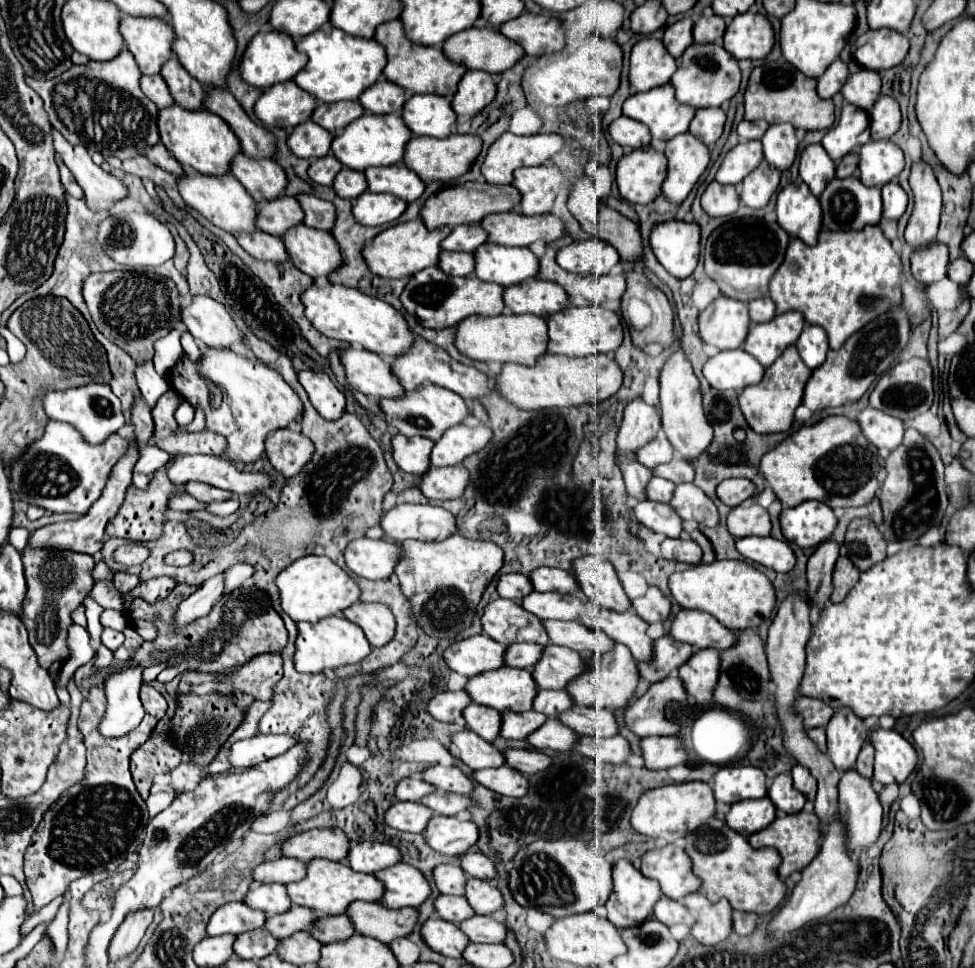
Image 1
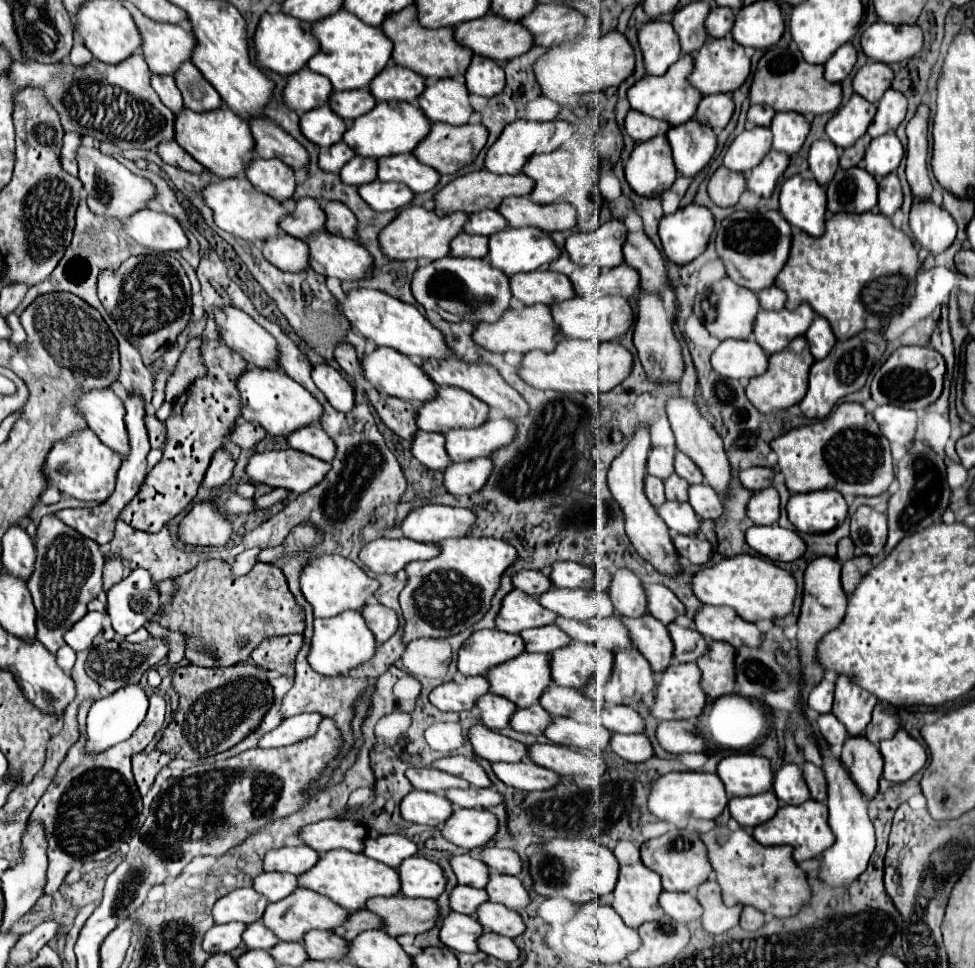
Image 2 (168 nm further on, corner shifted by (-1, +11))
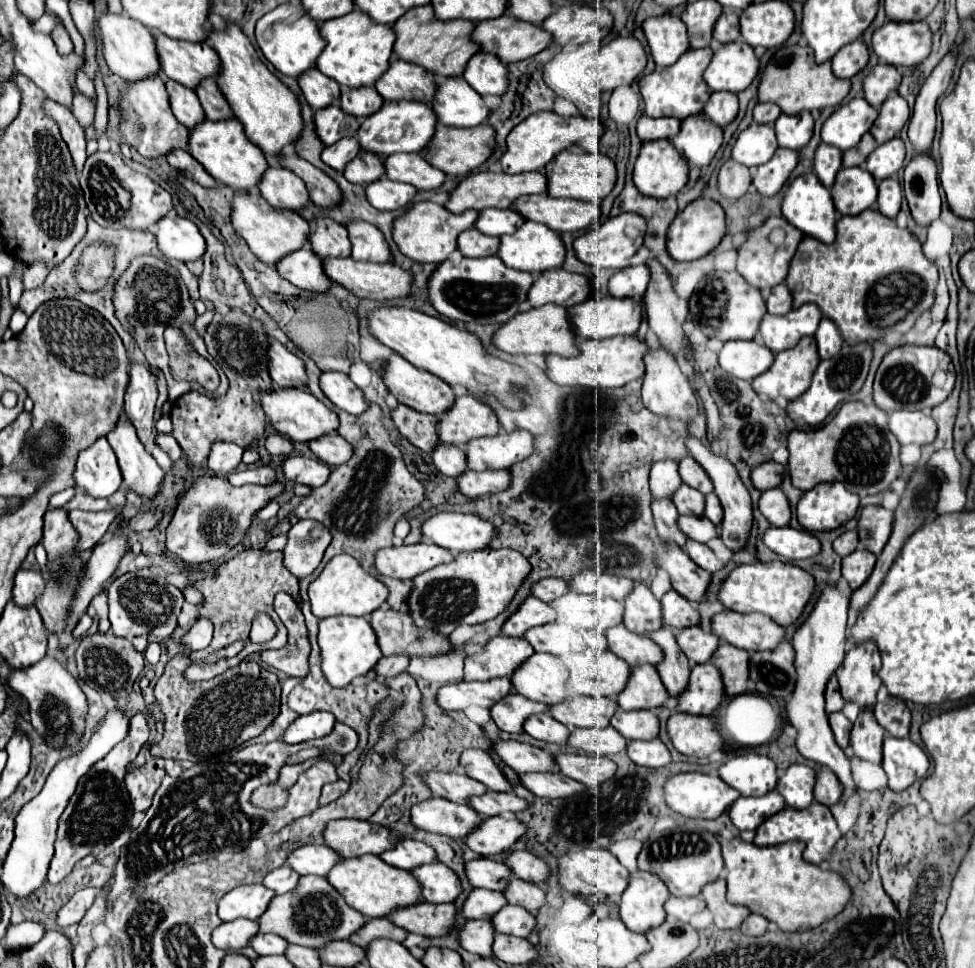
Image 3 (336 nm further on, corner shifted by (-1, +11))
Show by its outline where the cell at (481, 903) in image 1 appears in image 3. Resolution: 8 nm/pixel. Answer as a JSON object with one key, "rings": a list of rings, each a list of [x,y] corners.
{"rings":[[[516,876],[510,878],[510,884],[504,892],[508,904],[518,904],[522,908],[526,908],[530,914],[538,914],[538,910],[546,904],[546,892],[544,888],[540,888],[538,884],[532,882],[524,882]]]}

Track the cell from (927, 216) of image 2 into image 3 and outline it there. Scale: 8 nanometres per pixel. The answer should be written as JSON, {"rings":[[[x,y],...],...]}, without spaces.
{"rings":[[[916,154],[904,168],[904,196],[914,220],[928,226],[940,216],[938,168],[932,154]]]}

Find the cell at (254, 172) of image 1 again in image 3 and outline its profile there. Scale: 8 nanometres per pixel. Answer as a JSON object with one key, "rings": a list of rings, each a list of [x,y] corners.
{"rings":[[[268,168],[258,188],[262,192],[262,198],[272,204],[272,208],[286,208],[296,212],[310,202],[310,194],[302,178],[286,168]]]}

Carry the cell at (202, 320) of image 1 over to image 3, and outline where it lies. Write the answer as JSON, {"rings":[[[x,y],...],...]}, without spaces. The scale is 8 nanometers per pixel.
{"rings":[[[270,342],[270,378],[278,388],[306,388],[306,366],[304,360],[286,350],[280,342]]]}

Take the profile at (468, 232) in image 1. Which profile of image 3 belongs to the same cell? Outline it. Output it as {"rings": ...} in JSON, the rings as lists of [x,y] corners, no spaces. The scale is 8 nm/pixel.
{"rings":[[[486,208],[480,212],[476,228],[488,236],[504,236],[504,234],[516,232],[522,224],[524,224],[524,218],[514,214],[512,208],[508,208],[508,210]]]}

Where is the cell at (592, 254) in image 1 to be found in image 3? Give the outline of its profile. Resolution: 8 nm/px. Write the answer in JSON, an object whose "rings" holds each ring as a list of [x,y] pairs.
{"rings":[[[624,212],[624,214],[618,214],[618,216],[610,218],[610,220],[606,220],[598,228],[582,234],[580,238],[576,238],[574,240],[574,250],[576,250],[576,256],[582,262],[586,262],[586,264],[590,264],[594,268],[620,270],[620,268],[630,266],[630,258],[638,252],[638,248],[644,242],[644,234],[646,234],[644,216],[634,214],[634,212]]]}

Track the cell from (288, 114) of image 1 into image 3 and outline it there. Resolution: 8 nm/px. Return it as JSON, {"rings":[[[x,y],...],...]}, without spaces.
{"rings":[[[310,68],[306,70],[300,78],[298,84],[308,100],[308,104],[318,110],[318,108],[326,108],[334,102],[340,100],[340,84],[328,76],[324,76],[318,68]]]}

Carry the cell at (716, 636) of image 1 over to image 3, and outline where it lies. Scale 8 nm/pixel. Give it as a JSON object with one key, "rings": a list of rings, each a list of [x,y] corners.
{"rings":[[[722,612],[712,620],[712,632],[736,648],[758,652],[774,650],[782,640],[786,630],[764,614],[738,614]]]}

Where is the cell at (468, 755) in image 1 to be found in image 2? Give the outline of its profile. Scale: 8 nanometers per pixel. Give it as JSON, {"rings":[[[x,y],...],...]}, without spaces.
{"rings":[[[480,722],[468,730],[468,740],[474,748],[474,754],[488,762],[520,762],[528,756],[524,744],[502,736]]]}

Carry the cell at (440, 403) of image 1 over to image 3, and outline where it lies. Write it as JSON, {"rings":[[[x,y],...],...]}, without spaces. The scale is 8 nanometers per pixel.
{"rings":[[[458,396],[456,404],[440,416],[438,436],[444,444],[464,446],[472,438],[496,436],[500,432],[500,422],[496,422],[496,414],[478,402],[474,396]]]}

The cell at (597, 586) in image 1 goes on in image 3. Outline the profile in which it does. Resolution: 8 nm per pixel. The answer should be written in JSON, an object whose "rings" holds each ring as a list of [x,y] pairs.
{"rings":[[[638,582],[624,604],[624,626],[628,626],[628,630],[634,634],[650,634],[652,630],[662,628],[660,602],[654,598],[648,586]]]}

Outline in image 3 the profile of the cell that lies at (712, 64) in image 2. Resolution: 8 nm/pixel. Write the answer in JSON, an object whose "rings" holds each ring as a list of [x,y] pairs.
{"rings":[[[742,40],[722,44],[704,72],[704,80],[712,90],[742,92],[746,90],[760,70],[760,60],[754,48]]]}

